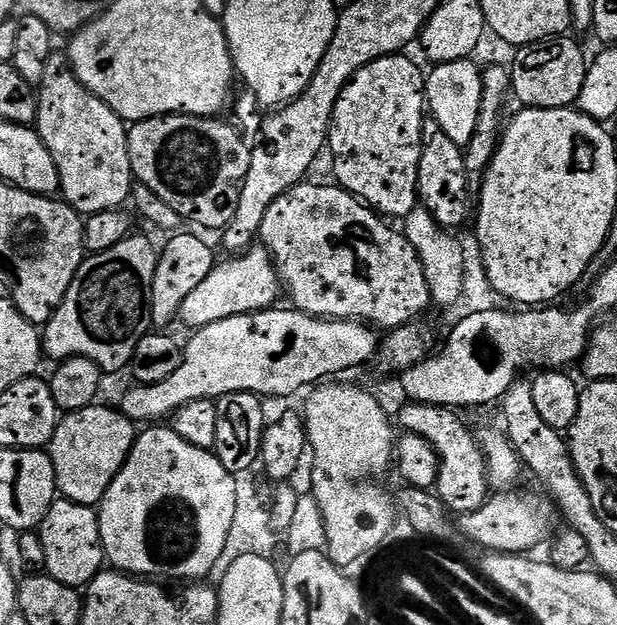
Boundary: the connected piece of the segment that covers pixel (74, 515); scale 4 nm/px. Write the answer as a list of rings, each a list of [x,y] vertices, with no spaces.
[[[57,499],[49,507],[37,530],[45,547],[45,572],[57,583],[86,587],[105,565],[98,512],[92,506],[76,501]]]

